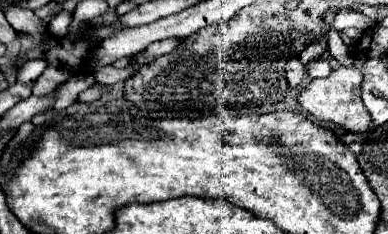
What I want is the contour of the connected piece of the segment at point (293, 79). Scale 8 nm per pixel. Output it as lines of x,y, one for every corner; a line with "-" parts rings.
293,59
289,61
289,65
285,67
287,69
287,81
293,89
301,89
305,85
305,67
299,59

